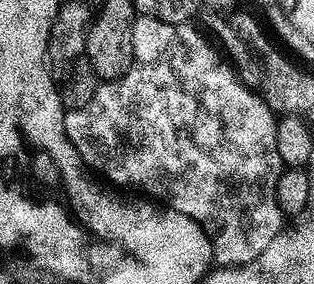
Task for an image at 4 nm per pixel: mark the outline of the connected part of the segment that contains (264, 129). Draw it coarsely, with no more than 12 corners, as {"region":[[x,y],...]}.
{"region":[[138,16],[68,110],[117,187],[218,266],[279,235],[278,118],[197,33]]}

